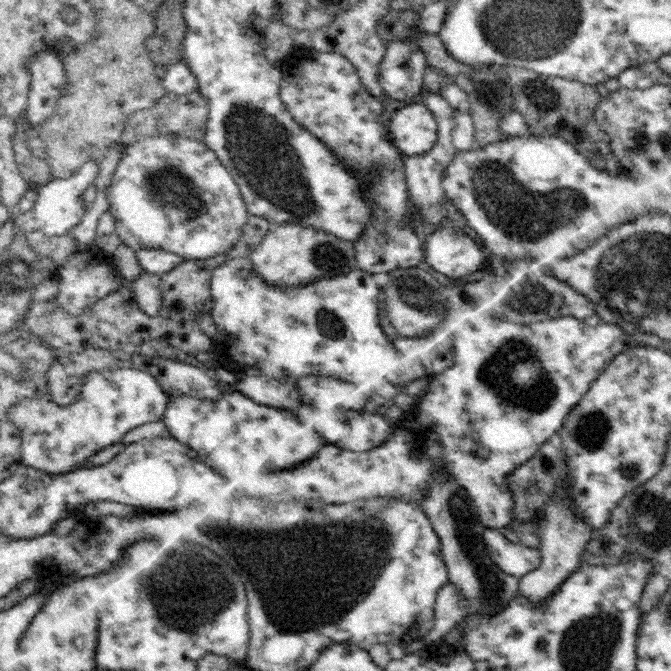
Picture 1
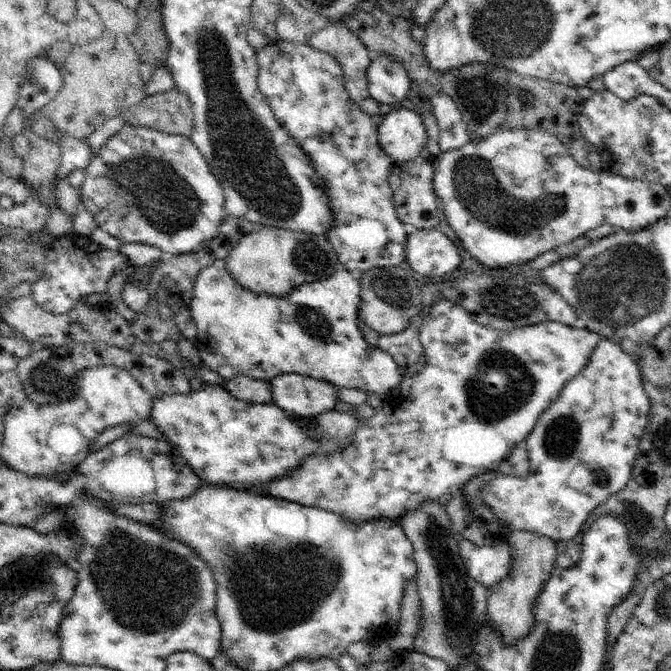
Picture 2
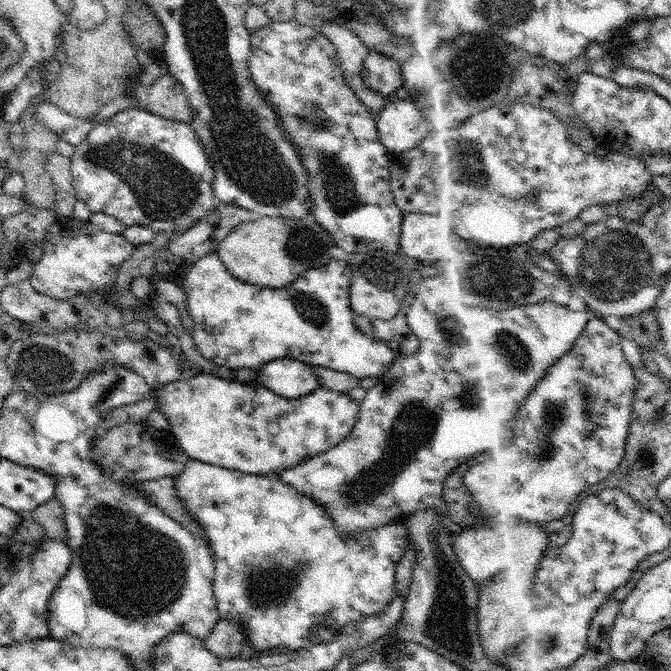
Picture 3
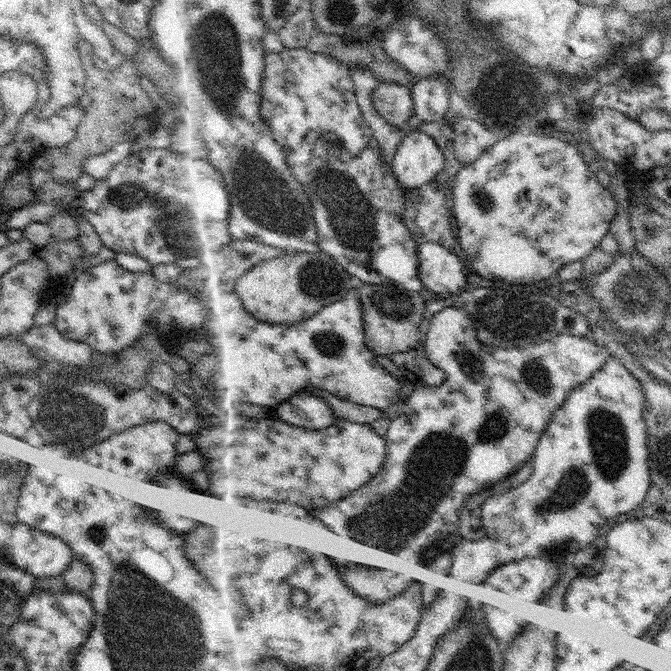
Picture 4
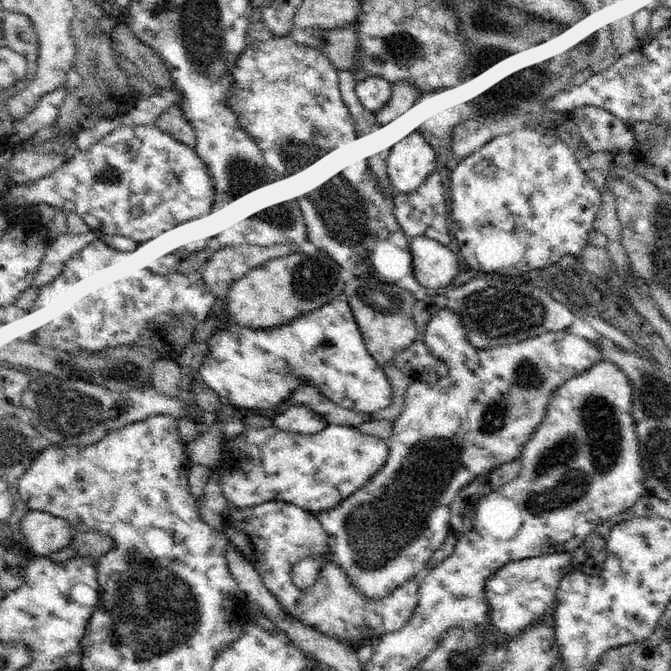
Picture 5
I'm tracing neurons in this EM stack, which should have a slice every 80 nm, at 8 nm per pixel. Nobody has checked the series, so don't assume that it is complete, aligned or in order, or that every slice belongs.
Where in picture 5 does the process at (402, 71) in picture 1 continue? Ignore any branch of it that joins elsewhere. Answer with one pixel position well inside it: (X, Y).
(374, 91)

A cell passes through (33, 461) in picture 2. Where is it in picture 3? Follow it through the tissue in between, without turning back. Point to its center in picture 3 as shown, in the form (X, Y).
(136, 576)

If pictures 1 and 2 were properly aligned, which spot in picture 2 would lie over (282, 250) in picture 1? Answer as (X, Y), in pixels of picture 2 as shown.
(264, 248)

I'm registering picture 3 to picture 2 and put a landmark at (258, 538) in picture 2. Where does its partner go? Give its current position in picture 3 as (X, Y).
(252, 523)

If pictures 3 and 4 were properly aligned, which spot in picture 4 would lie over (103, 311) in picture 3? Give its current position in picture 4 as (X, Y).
(128, 356)

